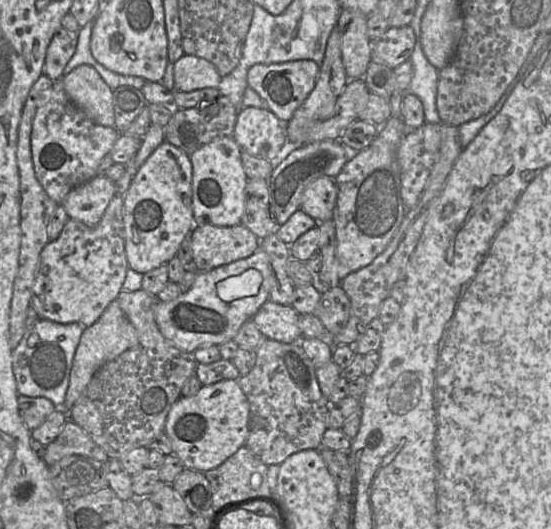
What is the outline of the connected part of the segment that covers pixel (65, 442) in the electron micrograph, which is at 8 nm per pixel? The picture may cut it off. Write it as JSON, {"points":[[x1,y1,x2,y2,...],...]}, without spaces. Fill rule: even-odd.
{"points":[[68,419,57,438,46,446,43,461,49,467,62,458,71,455,86,456,100,462,109,457,77,423]]}

